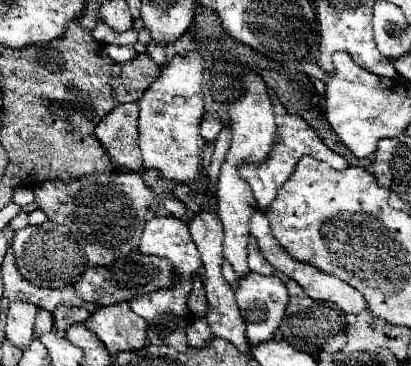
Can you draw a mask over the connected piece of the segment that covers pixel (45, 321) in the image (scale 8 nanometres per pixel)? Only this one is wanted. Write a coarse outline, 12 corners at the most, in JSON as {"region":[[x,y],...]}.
{"region":[[48,310],[36,314],[36,334],[54,330]]}

